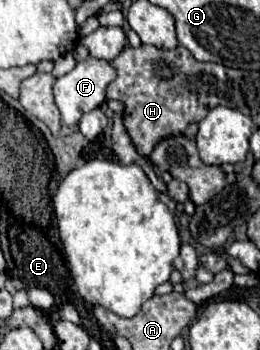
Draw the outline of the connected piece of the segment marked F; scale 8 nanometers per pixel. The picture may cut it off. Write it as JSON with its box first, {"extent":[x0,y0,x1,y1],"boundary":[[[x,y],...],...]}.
{"extent":[54,57,116,125],"boundary":[[[88,57],[88,59],[80,61],[70,73],[56,79],[54,99],[56,99],[58,111],[62,115],[62,123],[76,125],[84,113],[100,107],[106,101],[106,87],[114,79],[116,79],[116,69],[112,69],[112,63],[104,61],[104,59],[96,59],[96,57]]]}

